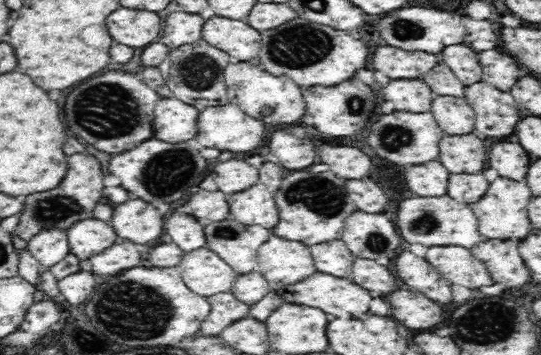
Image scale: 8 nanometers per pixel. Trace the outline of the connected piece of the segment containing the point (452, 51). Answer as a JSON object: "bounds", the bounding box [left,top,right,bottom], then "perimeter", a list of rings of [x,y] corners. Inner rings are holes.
{"bounds":[439,43,482,86],"perimeter":[[[465,43],[448,45],[439,55],[440,61],[451,67],[461,84],[465,86],[482,80],[482,68],[478,53]]]}

